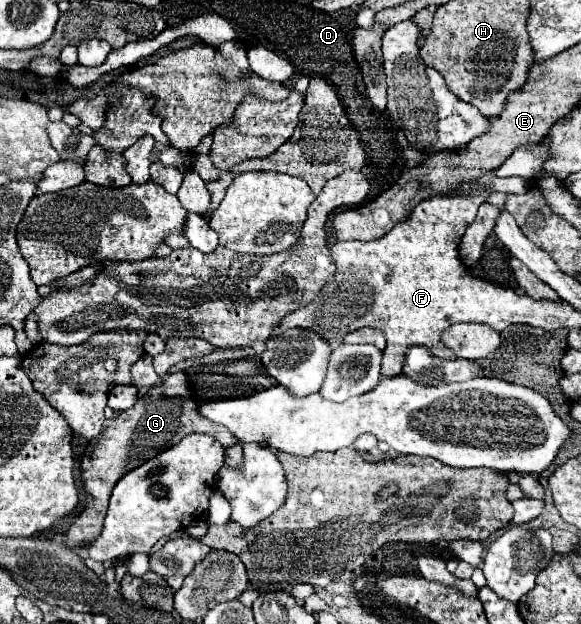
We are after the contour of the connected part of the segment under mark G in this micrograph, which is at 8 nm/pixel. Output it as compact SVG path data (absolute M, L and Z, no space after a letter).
M183 371L169 373L161 385L151 387L131 409L117 413L111 421L105 423L99 437L89 441L83 461L81 461L85 509L73 519L71 527L65 531L65 539L71 549L89 545L91 541L95 541L95 537L99 537L103 521L105 521L105 511L109 505L109 495L113 487L117 485L117 481L131 469L147 463L149 459L157 457L163 449L173 447L185 435L191 435L191 433L211 435L223 445L223 449L229 449L239 443L235 441L233 433L227 433L223 425L215 425L207 421L205 417L201 417L195 407L197 403L189 395L185 373Z

